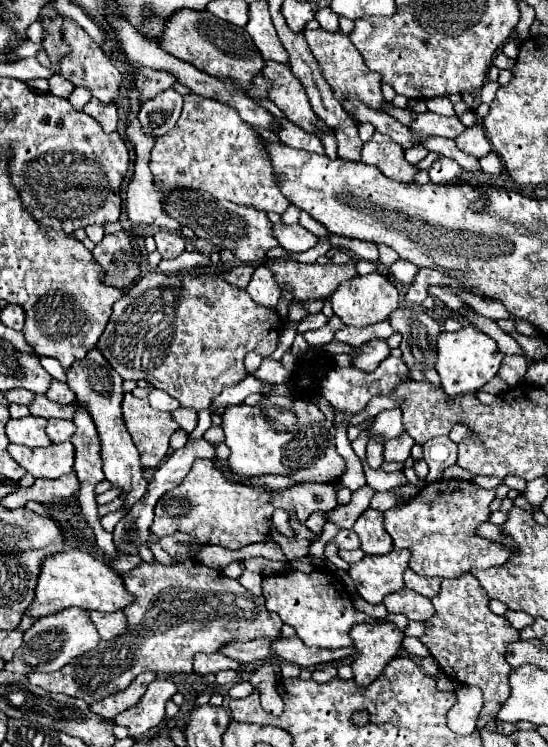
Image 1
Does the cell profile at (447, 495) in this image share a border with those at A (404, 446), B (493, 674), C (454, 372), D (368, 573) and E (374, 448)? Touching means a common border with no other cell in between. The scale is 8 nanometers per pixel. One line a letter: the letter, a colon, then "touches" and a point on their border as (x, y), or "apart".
A: apart
B: touches (455, 577)
C: apart
D: touches (408, 551)
E: apart

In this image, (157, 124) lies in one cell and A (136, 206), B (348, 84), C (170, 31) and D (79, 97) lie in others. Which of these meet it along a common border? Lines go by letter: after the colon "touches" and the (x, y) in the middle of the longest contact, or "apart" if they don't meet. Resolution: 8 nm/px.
A: touches (140, 125)
B: apart
C: apart
D: apart

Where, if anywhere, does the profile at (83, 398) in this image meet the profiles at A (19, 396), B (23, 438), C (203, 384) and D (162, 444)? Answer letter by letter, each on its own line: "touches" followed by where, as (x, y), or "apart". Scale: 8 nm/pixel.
A: apart
B: apart
C: touches (110, 363)
D: touches (130, 433)

